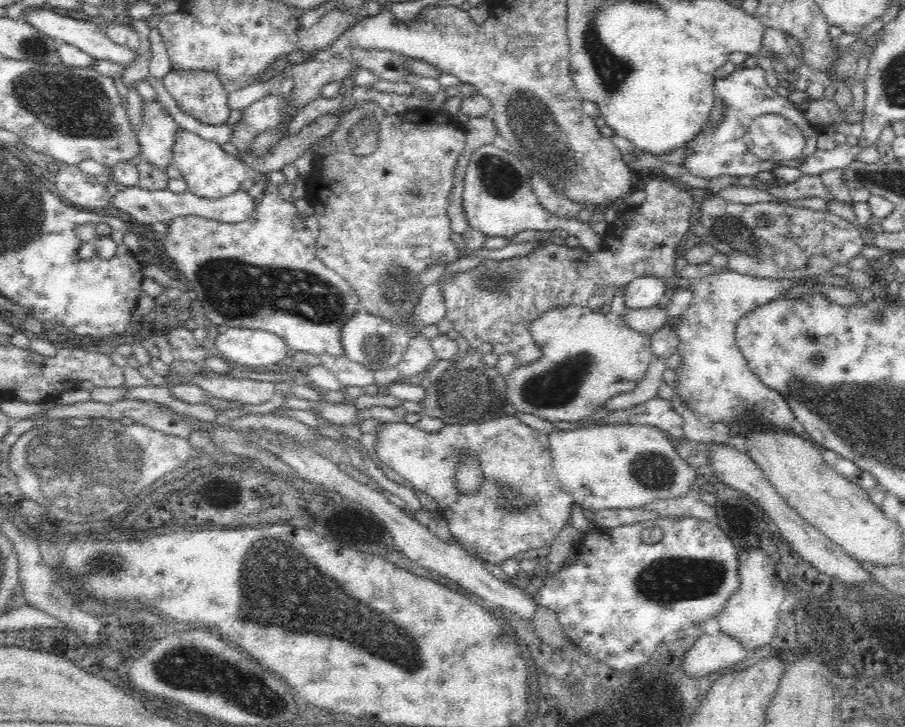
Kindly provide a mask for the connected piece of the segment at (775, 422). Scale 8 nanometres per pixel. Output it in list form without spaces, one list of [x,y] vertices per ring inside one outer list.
[[[729,269],[708,274],[702,278],[690,279],[689,289],[692,291],[690,306],[681,314],[680,324],[674,329],[678,335],[676,353],[680,355],[681,364],[674,369],[678,376],[679,386],[676,393],[686,407],[692,409],[694,414],[701,417],[707,424],[723,424],[734,429],[764,429],[778,430],[778,432],[791,432],[792,422],[795,416],[792,414],[788,402],[780,393],[766,387],[758,376],[752,373],[746,359],[739,349],[735,339],[736,325],[739,320],[755,308],[764,306],[773,300],[786,297],[787,291],[793,285],[806,285],[813,287],[815,282],[803,279],[780,279],[772,280],[764,277],[748,276]]]

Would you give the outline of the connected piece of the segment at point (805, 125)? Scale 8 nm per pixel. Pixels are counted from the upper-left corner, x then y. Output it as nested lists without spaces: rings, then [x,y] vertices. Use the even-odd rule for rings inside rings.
[[[760,67],[735,70],[724,78],[716,79],[714,88],[714,96],[723,100],[725,111],[716,123],[710,122],[710,124],[707,124],[684,147],[688,150],[688,153],[683,166],[689,174],[708,180],[720,176],[734,176],[736,178],[750,176],[756,178],[759,172],[772,171],[781,165],[799,168],[804,159],[817,149],[819,129],[805,120],[797,109],[797,104],[790,101],[788,97],[778,95],[774,88],[770,88],[766,83],[764,71]],[[770,113],[787,118],[803,132],[805,147],[800,158],[790,162],[776,163],[773,160],[760,160],[748,150],[744,142],[744,134],[746,134],[748,127],[758,116]]]

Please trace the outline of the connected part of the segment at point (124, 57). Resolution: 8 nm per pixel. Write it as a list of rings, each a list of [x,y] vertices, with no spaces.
[[[46,6],[26,9],[22,18],[24,18],[25,22],[28,22],[35,30],[42,32],[45,36],[52,38],[58,43],[61,42],[76,46],[76,48],[87,52],[96,60],[107,60],[108,62],[122,64],[124,67],[134,67],[132,62],[138,58],[137,50],[135,51],[131,48],[114,43],[110,38],[106,37],[102,27],[96,26],[96,24],[93,24],[88,20],[63,16],[51,11],[50,8],[47,8]]]

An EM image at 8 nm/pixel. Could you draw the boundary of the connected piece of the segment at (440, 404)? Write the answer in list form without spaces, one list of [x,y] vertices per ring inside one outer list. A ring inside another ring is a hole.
[[[465,346],[466,352],[459,361],[451,361],[452,366],[442,374],[440,380],[426,386],[426,396],[422,398],[422,417],[440,418],[447,425],[479,423],[499,416],[516,416],[517,410],[510,405],[503,389],[504,378],[488,370],[483,356],[474,347]]]

